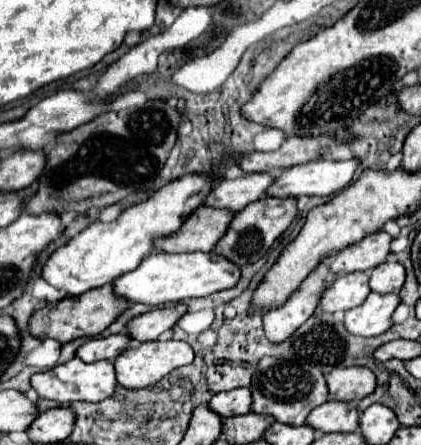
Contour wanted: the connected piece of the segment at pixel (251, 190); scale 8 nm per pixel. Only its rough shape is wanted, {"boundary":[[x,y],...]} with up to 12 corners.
{"boundary":[[232,165],[203,205],[239,213],[273,183]]}

